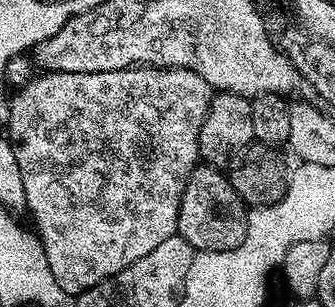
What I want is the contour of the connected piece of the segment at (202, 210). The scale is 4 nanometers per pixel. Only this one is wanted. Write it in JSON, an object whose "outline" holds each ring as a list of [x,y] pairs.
{"outline":[[[206,164],[196,165],[181,196],[177,233],[197,252],[225,252],[237,248],[241,240],[245,240],[248,217],[248,207],[241,196],[237,196],[230,177],[222,169]]]}

